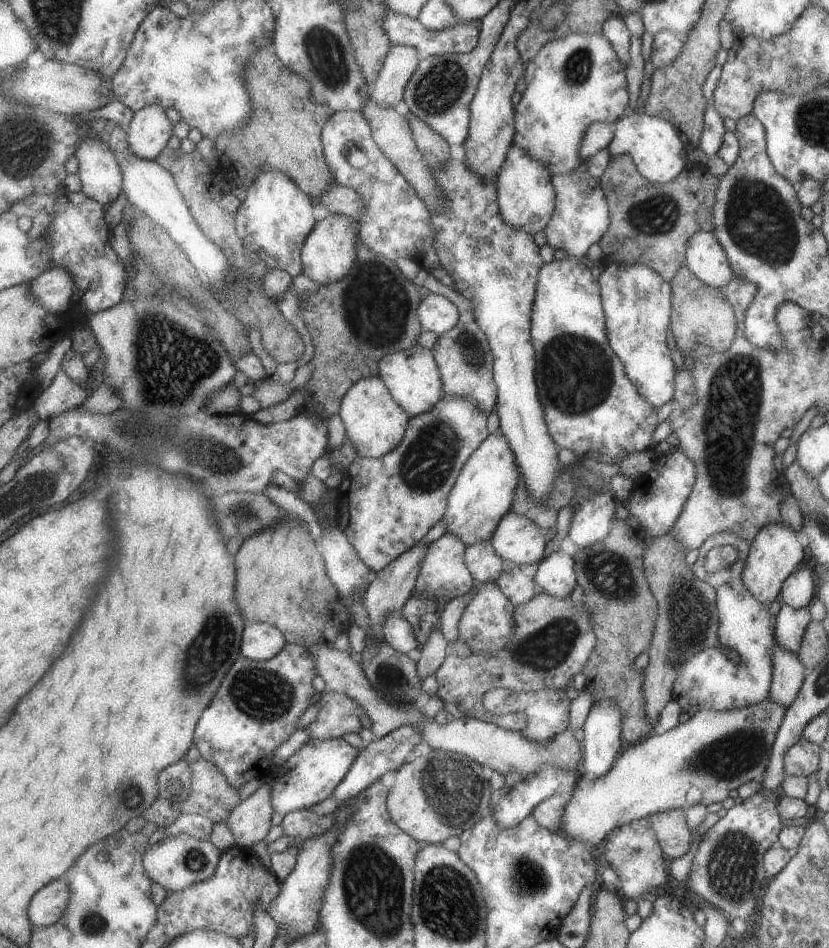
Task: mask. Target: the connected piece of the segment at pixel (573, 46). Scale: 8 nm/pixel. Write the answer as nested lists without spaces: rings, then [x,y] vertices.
[[[571,33],[545,45],[526,68],[527,87],[516,104],[515,144],[543,163],[553,175],[575,173],[585,158],[582,144],[589,125],[603,121],[610,125],[627,110],[625,66],[617,58],[612,43],[602,34]]]

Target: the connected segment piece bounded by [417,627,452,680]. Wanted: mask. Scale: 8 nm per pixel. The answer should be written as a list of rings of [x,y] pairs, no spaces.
[[[441,627],[434,631],[427,640],[422,641],[421,656],[418,660],[418,673],[422,680],[427,676],[435,676],[443,666],[445,659],[452,655],[449,641],[445,638]]]

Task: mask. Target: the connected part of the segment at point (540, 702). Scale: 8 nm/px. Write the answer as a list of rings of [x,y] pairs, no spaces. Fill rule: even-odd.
[[[496,688],[485,693],[484,707],[494,715],[521,712],[527,718],[527,726],[521,730],[530,739],[547,742],[556,737],[560,732],[568,729],[570,725],[569,714],[571,714],[571,698],[567,696],[565,689],[545,689],[536,693],[520,693],[506,688]]]

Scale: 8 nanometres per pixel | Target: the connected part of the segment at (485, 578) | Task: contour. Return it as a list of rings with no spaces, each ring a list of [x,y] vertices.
[[[487,539],[466,548],[466,562],[479,583],[495,583],[508,564]]]

